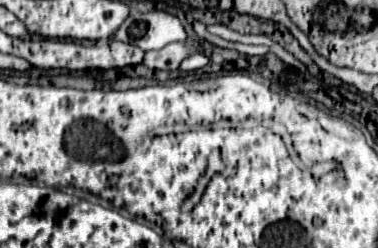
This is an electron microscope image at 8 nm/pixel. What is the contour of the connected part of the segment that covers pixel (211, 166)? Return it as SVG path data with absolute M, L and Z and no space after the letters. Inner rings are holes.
M213 147L213 149L209 149L209 153L207 153L207 169L205 169L205 173L199 177L195 186L195 191L191 194L191 197L183 203L181 207L183 212L190 211L200 202L204 190L211 178L222 172L224 168L225 164L223 163L223 159L221 159L221 147Z

